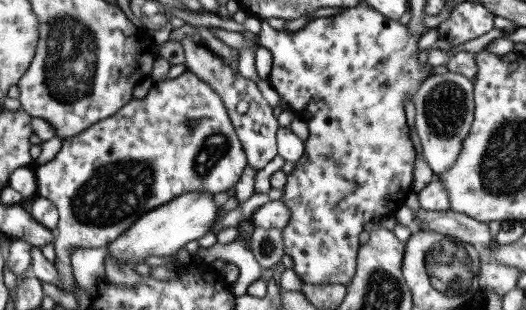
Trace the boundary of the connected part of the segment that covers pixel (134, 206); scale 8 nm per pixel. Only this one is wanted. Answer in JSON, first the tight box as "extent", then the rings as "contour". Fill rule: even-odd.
{"extent":[34,70,246,291],"contour":[[[185,70],[182,74],[175,78],[163,79],[161,82],[154,82],[148,94],[141,99],[131,99],[129,103],[120,107],[116,113],[110,115],[109,118],[101,119],[90,127],[87,127],[81,133],[72,137],[64,138],[59,151],[54,157],[43,165],[34,166],[34,175],[36,178],[36,196],[46,198],[52,205],[55,205],[58,213],[57,225],[54,231],[53,247],[55,253],[54,268],[56,268],[56,276],[58,283],[56,287],[63,291],[72,291],[72,284],[75,283],[70,267],[70,259],[68,259],[68,250],[70,248],[95,248],[102,247],[110,242],[114,242],[132,223],[134,223],[142,213],[161,206],[162,204],[172,200],[172,198],[182,195],[186,192],[210,192],[210,194],[226,192],[227,189],[234,186],[238,181],[242,169],[246,167],[246,156],[244,150],[238,141],[234,128],[226,114],[226,108],[222,104],[220,97],[212,90],[209,83],[200,79],[194,73]]]}

